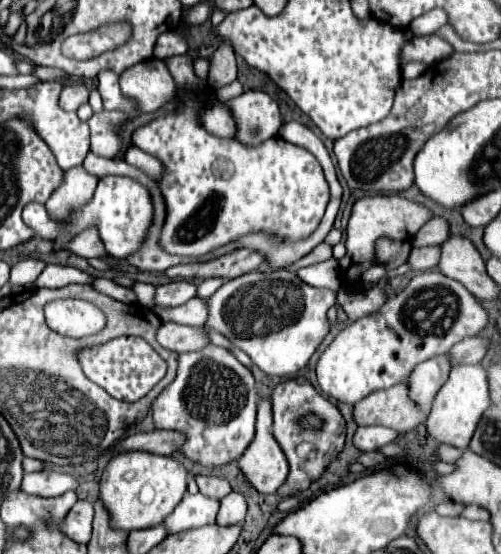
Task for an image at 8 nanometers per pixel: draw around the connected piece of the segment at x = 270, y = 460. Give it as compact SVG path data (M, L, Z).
M259 402L257 432L245 454L239 458L239 468L261 494L273 494L289 476L289 462L273 438L271 404Z

